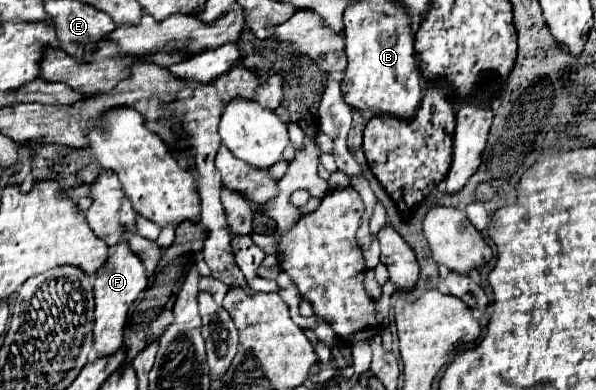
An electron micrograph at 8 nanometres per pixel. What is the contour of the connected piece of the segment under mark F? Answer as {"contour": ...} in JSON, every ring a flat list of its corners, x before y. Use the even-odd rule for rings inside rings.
{"contour":[[124,230,122,240,114,246,114,252,108,256,104,266,96,272,94,280,94,298,96,298,96,318,94,318,94,346,98,356,108,356,116,352,124,342,124,324,128,308,138,298,138,294,148,286,146,268,136,252,128,246,128,230]]}

